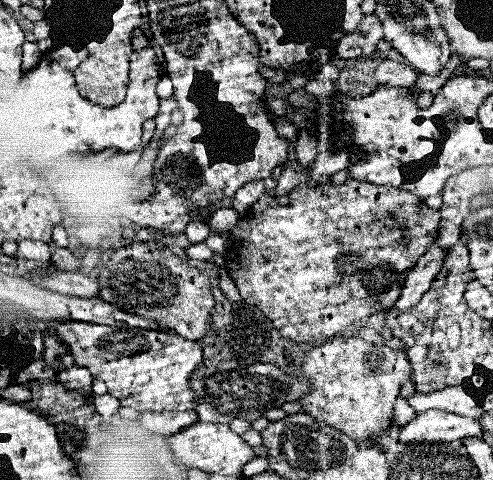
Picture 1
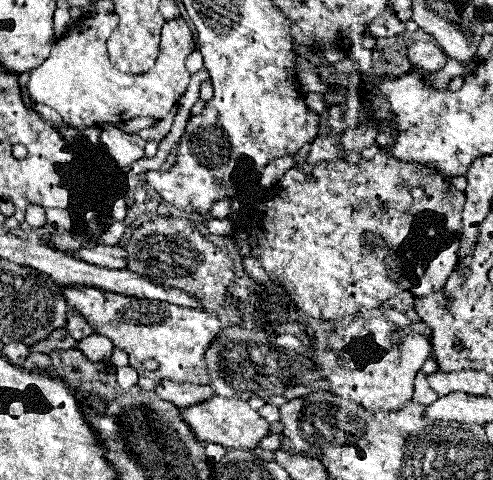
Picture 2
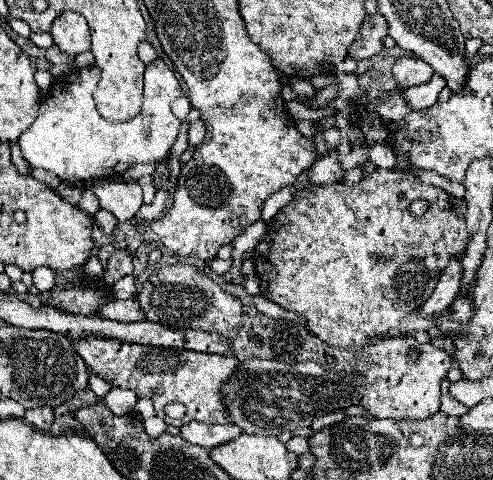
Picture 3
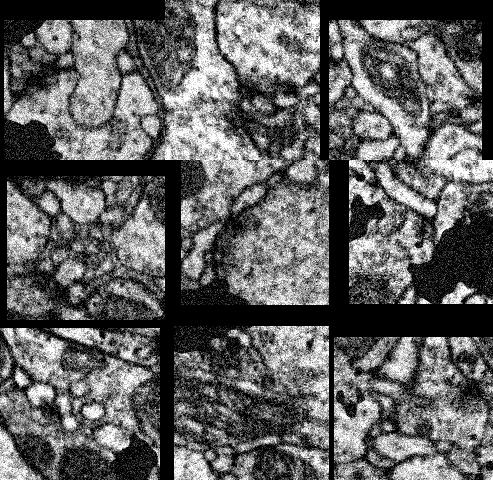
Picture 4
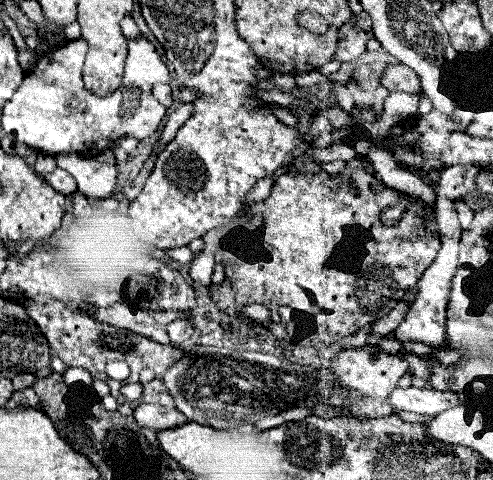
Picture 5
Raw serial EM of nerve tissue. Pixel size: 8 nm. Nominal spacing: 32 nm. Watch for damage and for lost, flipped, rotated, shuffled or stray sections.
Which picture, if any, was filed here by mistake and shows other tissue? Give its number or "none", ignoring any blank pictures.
none

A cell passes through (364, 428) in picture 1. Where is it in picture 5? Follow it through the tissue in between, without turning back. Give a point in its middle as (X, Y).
(370, 370)

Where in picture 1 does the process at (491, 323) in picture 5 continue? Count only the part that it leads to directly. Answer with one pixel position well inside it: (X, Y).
(478, 297)

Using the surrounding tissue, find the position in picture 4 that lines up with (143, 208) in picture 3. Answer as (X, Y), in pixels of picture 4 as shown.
(103, 215)

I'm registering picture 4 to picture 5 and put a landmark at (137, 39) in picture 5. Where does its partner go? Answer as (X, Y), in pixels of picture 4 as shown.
(129, 71)

